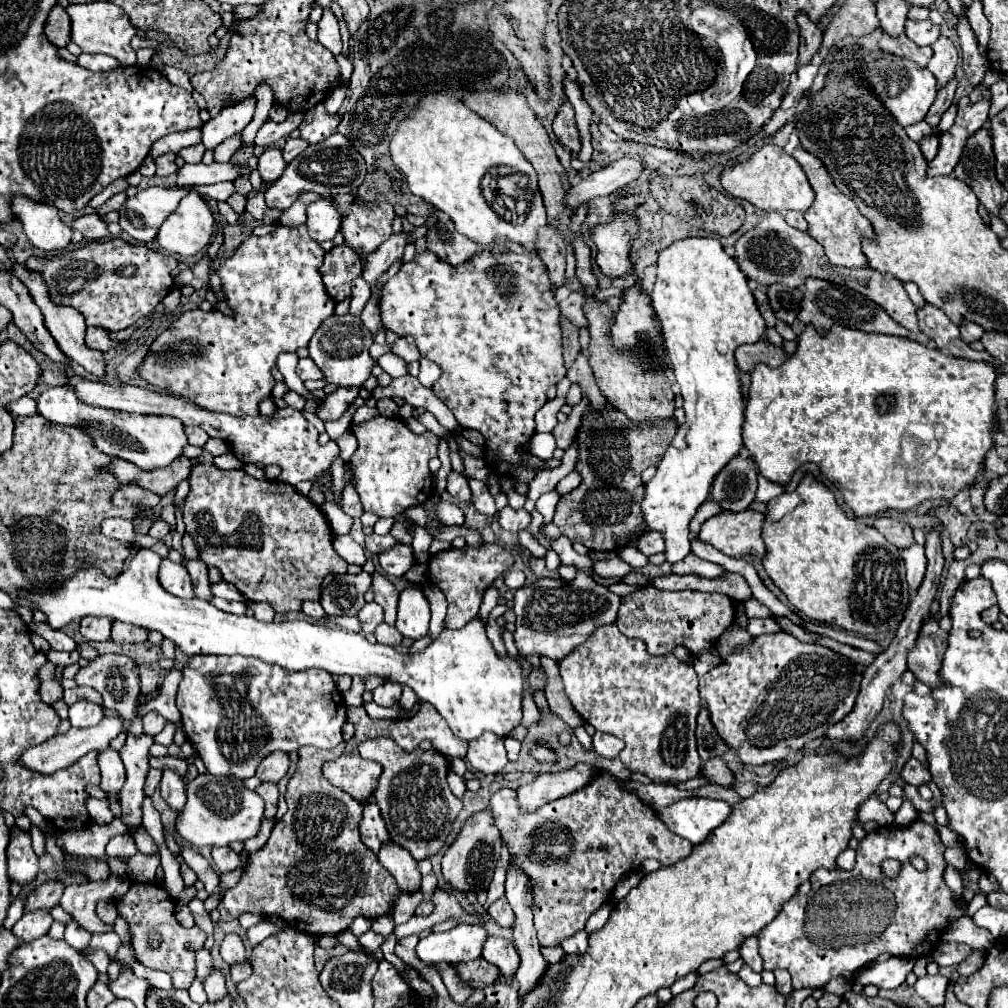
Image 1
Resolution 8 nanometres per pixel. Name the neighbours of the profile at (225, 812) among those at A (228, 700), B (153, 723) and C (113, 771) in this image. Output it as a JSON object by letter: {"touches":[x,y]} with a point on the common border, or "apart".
{"A":{"touches":[224,775]},"B":"apart","C":"apart"}

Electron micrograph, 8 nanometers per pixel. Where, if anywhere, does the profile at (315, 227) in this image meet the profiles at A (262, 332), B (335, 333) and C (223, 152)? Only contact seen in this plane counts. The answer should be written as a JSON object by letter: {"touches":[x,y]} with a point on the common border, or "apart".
{"A":{"touches":[309,234]},"B":"apart","C":"apart"}

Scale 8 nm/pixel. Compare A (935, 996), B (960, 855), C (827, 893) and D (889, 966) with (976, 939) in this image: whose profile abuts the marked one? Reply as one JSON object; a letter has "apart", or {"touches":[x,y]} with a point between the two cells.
{"A":"apart","B":"apart","C":{"touches":[948,925]},"D":"apart"}

